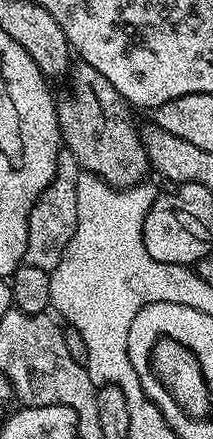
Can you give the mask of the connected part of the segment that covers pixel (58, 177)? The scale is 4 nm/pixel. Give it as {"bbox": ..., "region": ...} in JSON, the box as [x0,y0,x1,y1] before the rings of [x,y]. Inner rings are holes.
{"bbox":[23,148,81,271],"region":[[[61,148],[56,160],[54,175],[30,211],[23,264],[30,267],[42,267],[49,271],[58,267],[58,259],[62,259],[62,251],[66,251],[66,243],[70,243],[78,223],[78,187],[76,184],[81,171],[71,151]]]}

